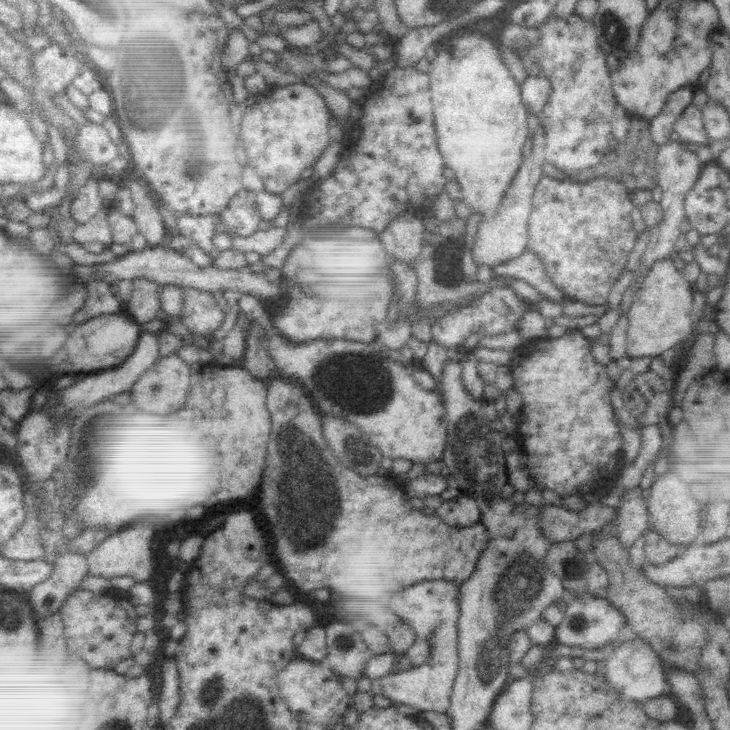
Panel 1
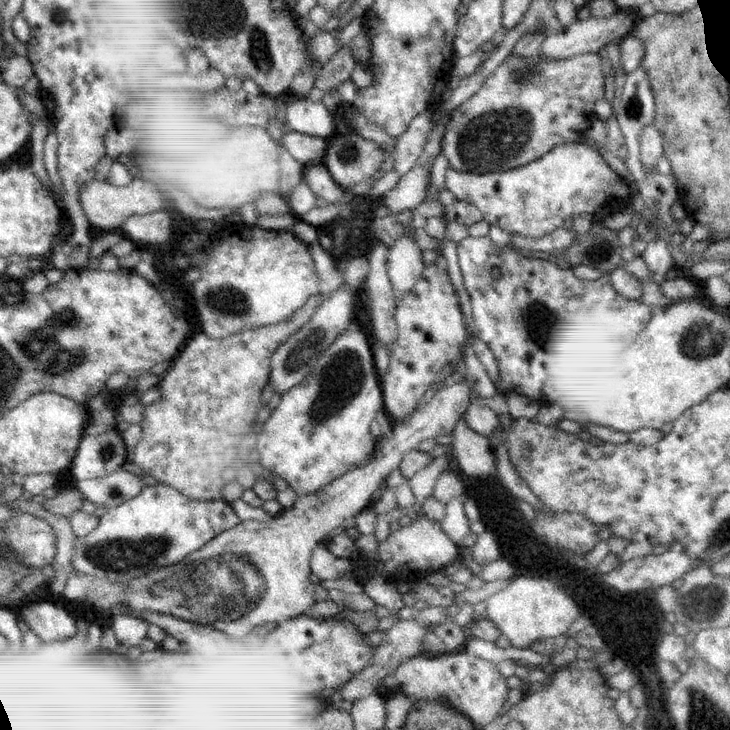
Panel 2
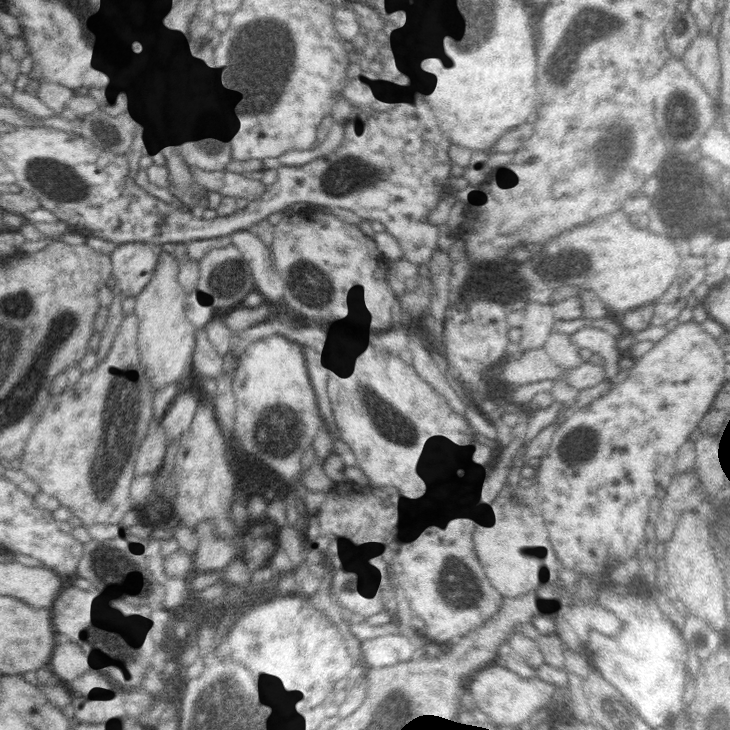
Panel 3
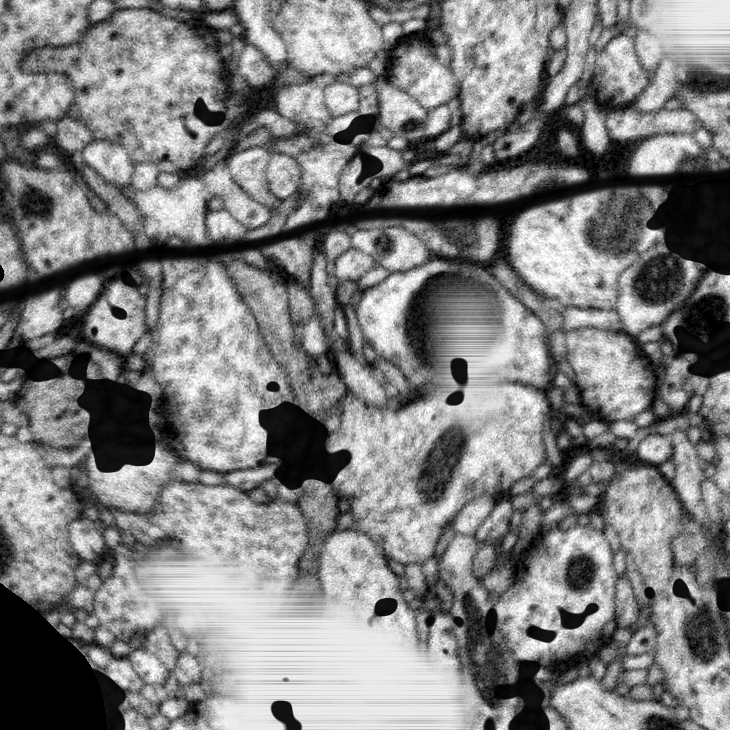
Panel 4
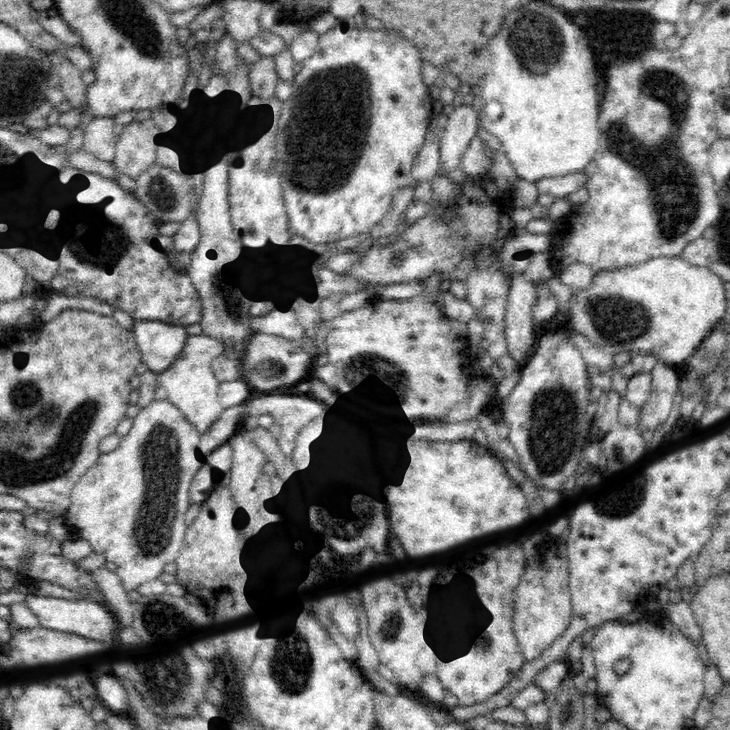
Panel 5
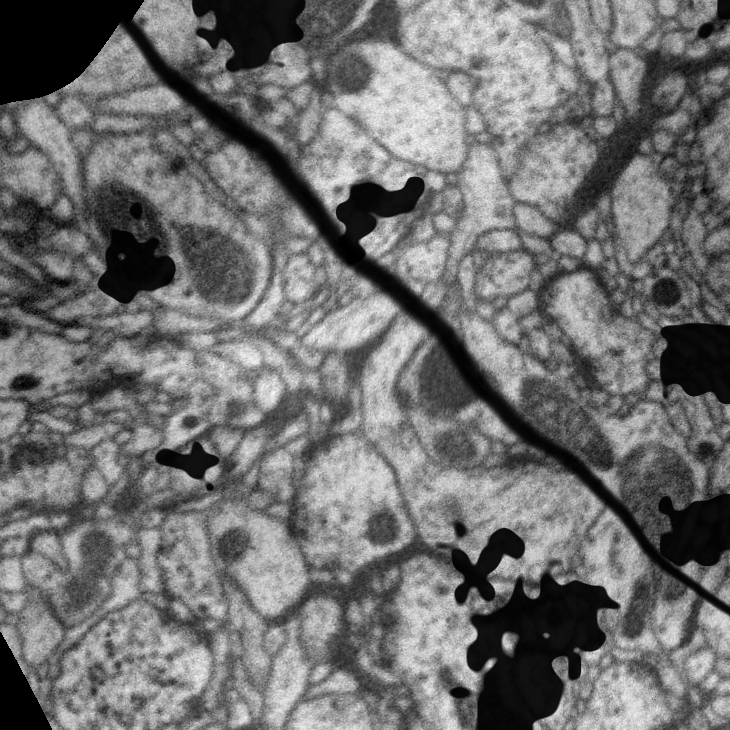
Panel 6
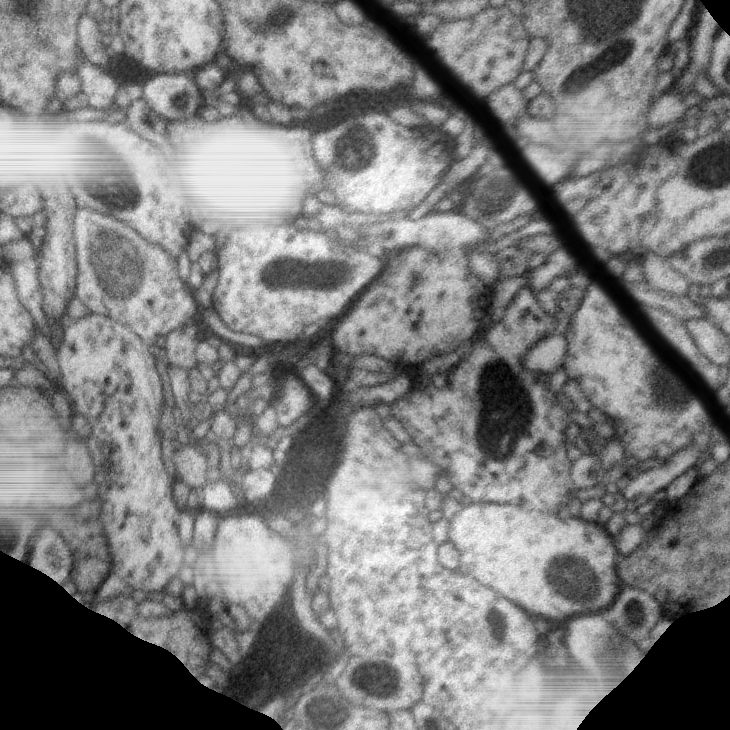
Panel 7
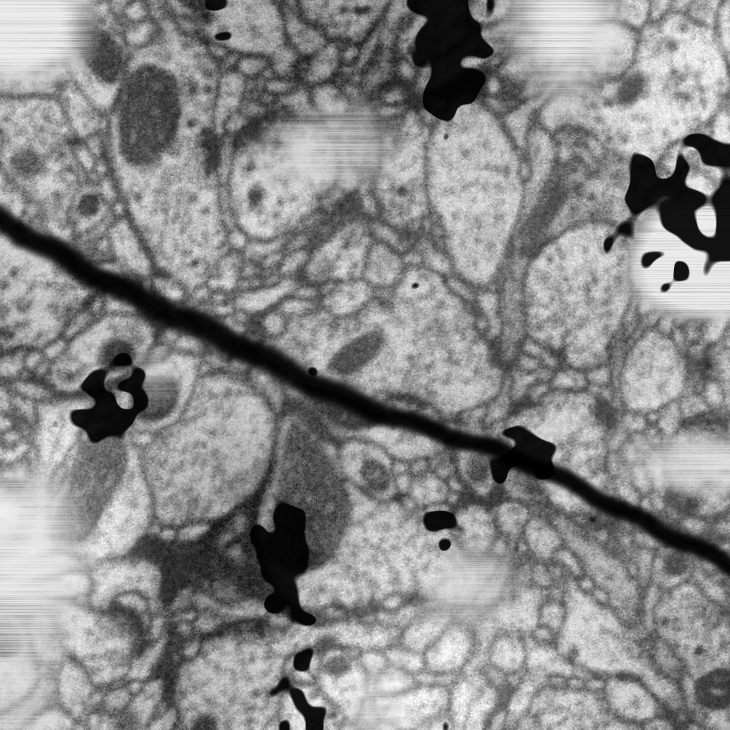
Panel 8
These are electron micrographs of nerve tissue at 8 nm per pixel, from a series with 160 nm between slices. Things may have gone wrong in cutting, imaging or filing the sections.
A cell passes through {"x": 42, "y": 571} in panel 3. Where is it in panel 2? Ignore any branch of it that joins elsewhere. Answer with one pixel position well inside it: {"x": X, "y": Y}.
{"x": 0, "y": 128}

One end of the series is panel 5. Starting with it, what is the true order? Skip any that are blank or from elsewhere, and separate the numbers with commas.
5, 3, 7, 2, 6, 1, 8, 4

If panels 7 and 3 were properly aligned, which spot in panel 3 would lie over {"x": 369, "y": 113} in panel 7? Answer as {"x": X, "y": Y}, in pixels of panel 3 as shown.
{"x": 228, "y": 449}

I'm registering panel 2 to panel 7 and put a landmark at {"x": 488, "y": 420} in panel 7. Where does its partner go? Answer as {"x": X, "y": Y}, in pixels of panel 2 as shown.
{"x": 523, "y": 339}

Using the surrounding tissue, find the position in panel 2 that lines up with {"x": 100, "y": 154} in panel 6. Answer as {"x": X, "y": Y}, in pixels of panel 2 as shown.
{"x": 607, "y": 58}

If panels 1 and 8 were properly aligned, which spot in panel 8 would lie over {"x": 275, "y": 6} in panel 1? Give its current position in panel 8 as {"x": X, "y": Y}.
{"x": 273, "y": 50}

